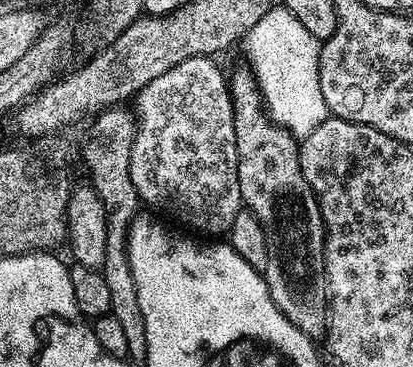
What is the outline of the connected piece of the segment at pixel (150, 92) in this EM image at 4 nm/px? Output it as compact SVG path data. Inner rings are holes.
M211 56L186 58L157 80L149 80L137 95L143 111L137 114L137 129L129 156L129 176L140 199L151 206L160 206L188 222L195 230L204 230L207 236L223 236L230 231L237 212L244 209L239 183L239 156L235 117L231 103L231 88L223 70Z

